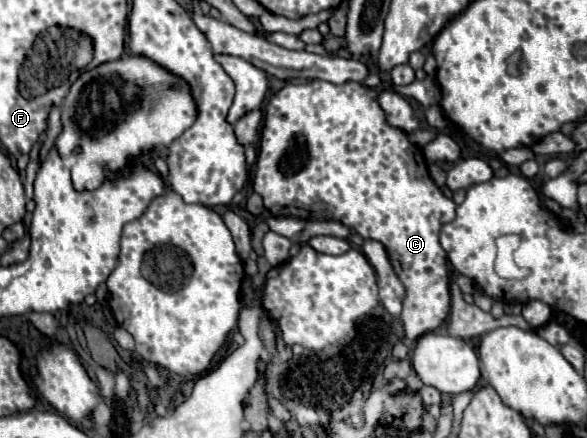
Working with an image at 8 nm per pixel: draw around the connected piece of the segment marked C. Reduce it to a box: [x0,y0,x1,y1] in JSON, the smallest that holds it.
[253,80,457,342]

